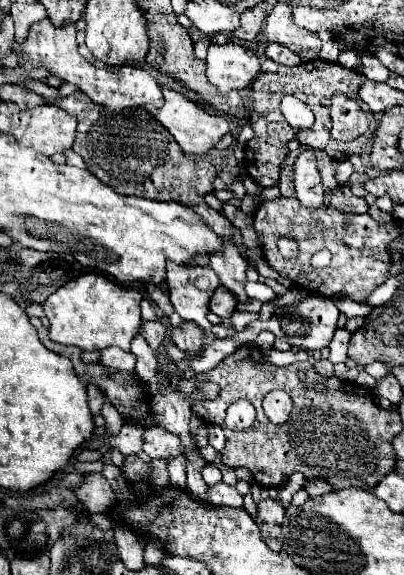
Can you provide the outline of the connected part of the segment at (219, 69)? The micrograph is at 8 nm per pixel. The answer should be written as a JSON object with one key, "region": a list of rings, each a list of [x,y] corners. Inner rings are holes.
{"region":[[[233,42],[223,46],[213,44],[207,54],[207,78],[219,94],[247,88],[257,74],[276,72],[278,67],[279,64],[269,59],[261,62],[251,50]]]}

